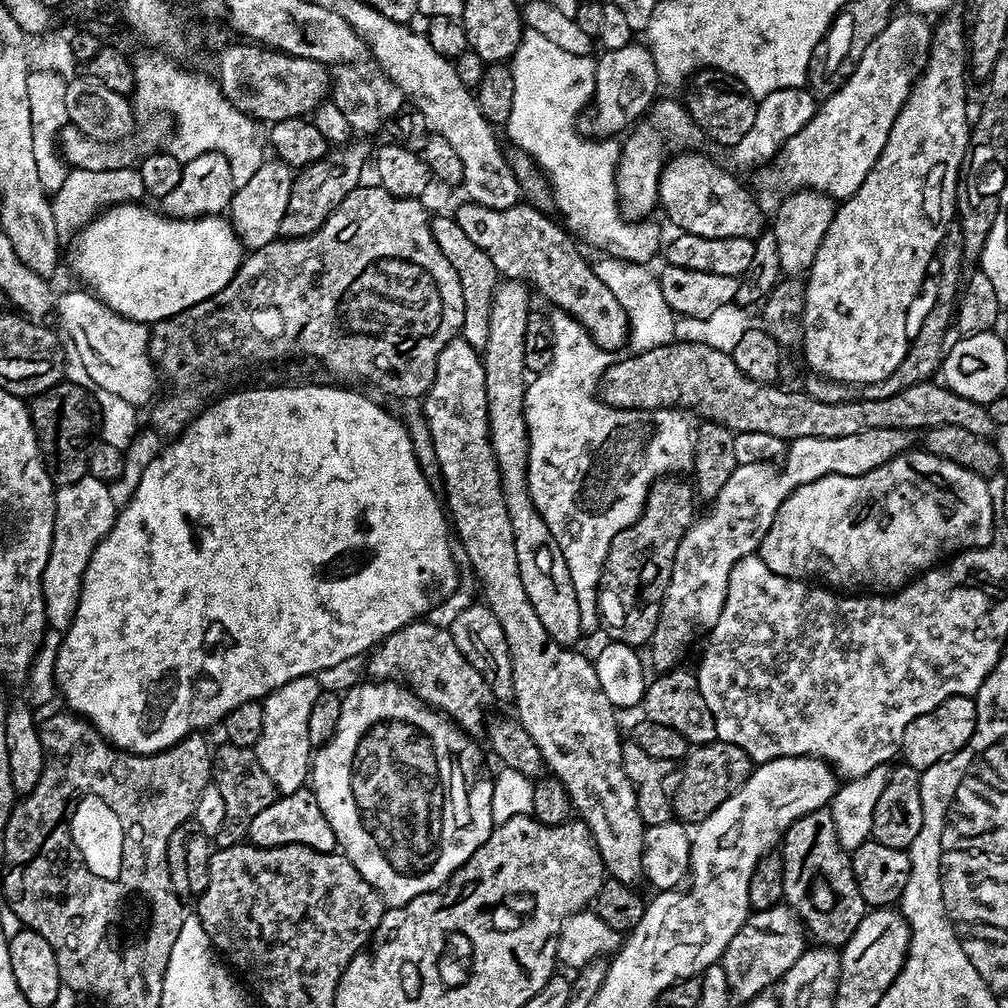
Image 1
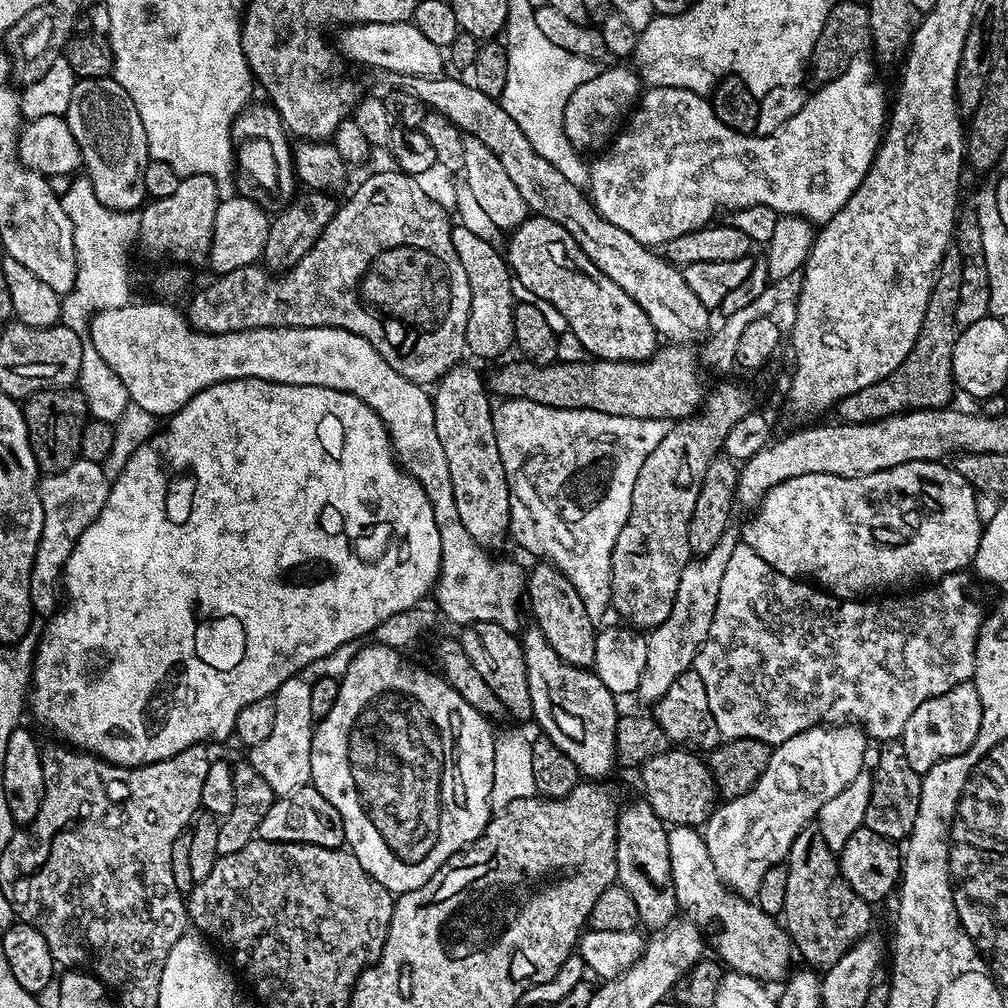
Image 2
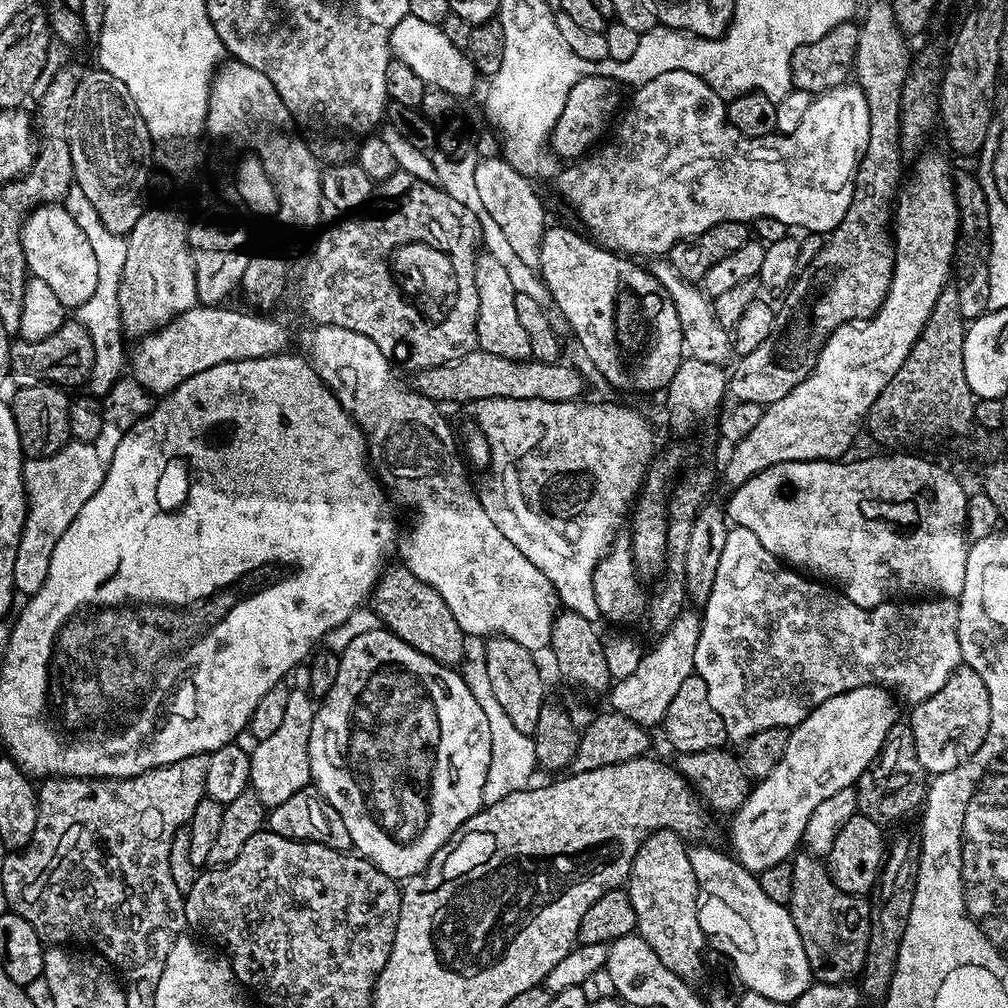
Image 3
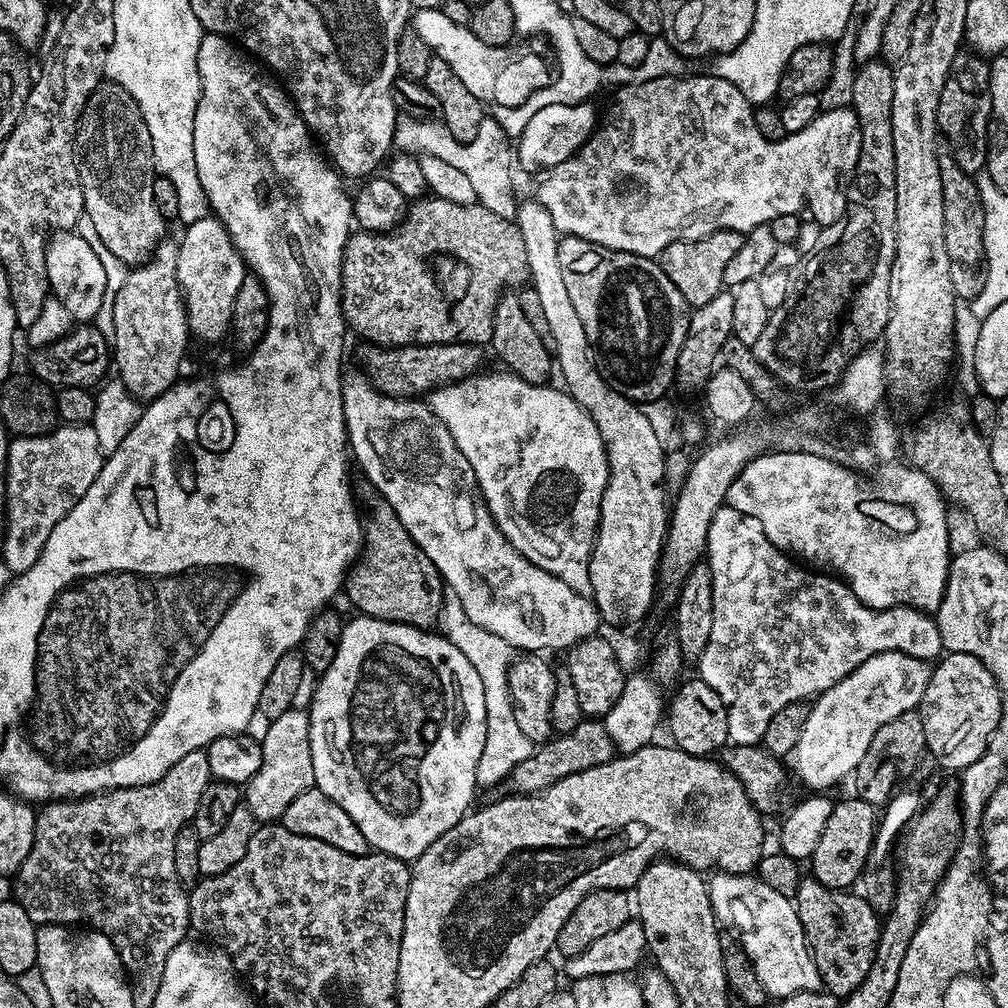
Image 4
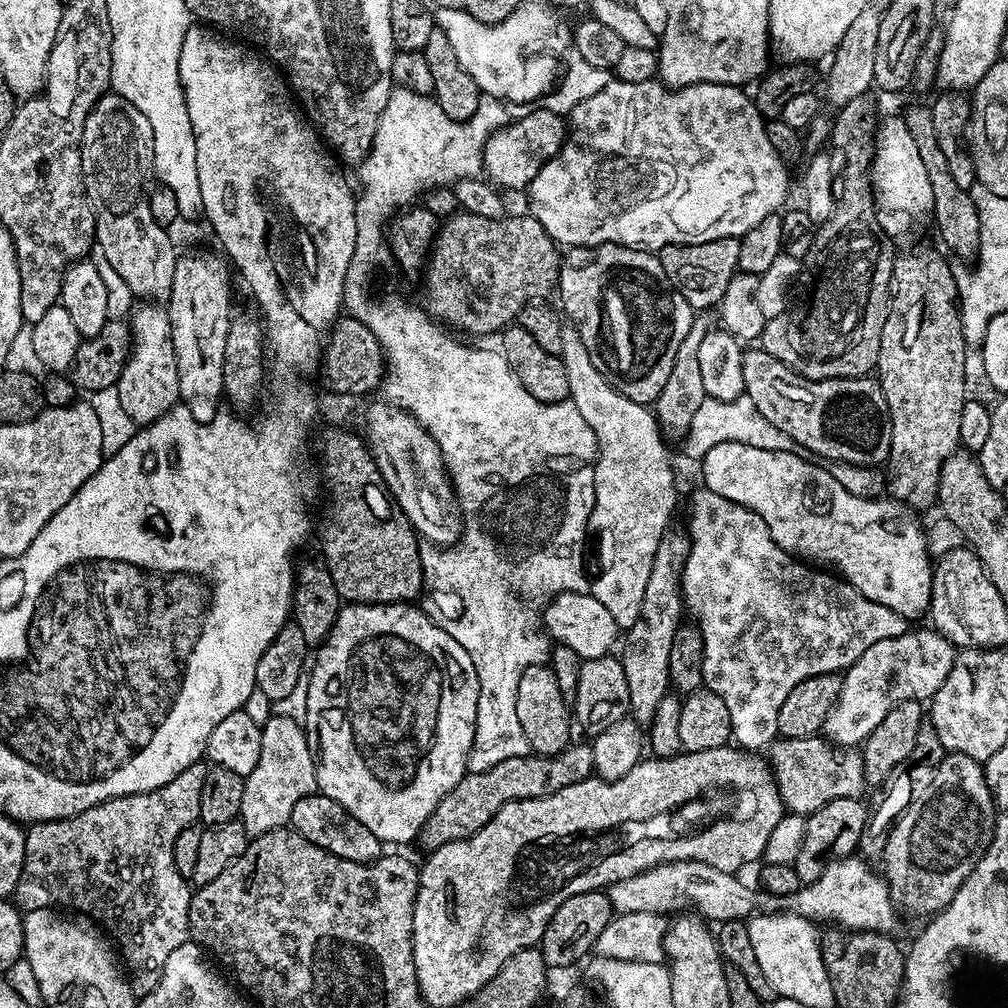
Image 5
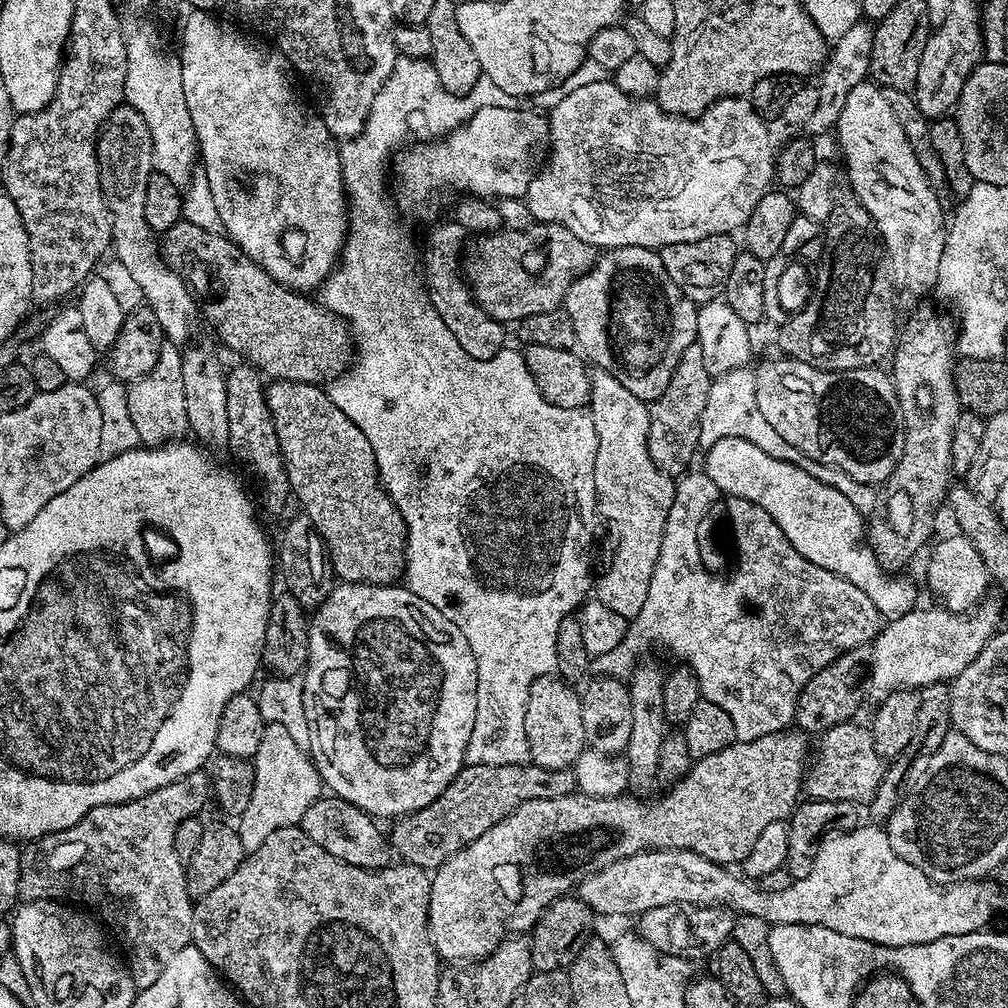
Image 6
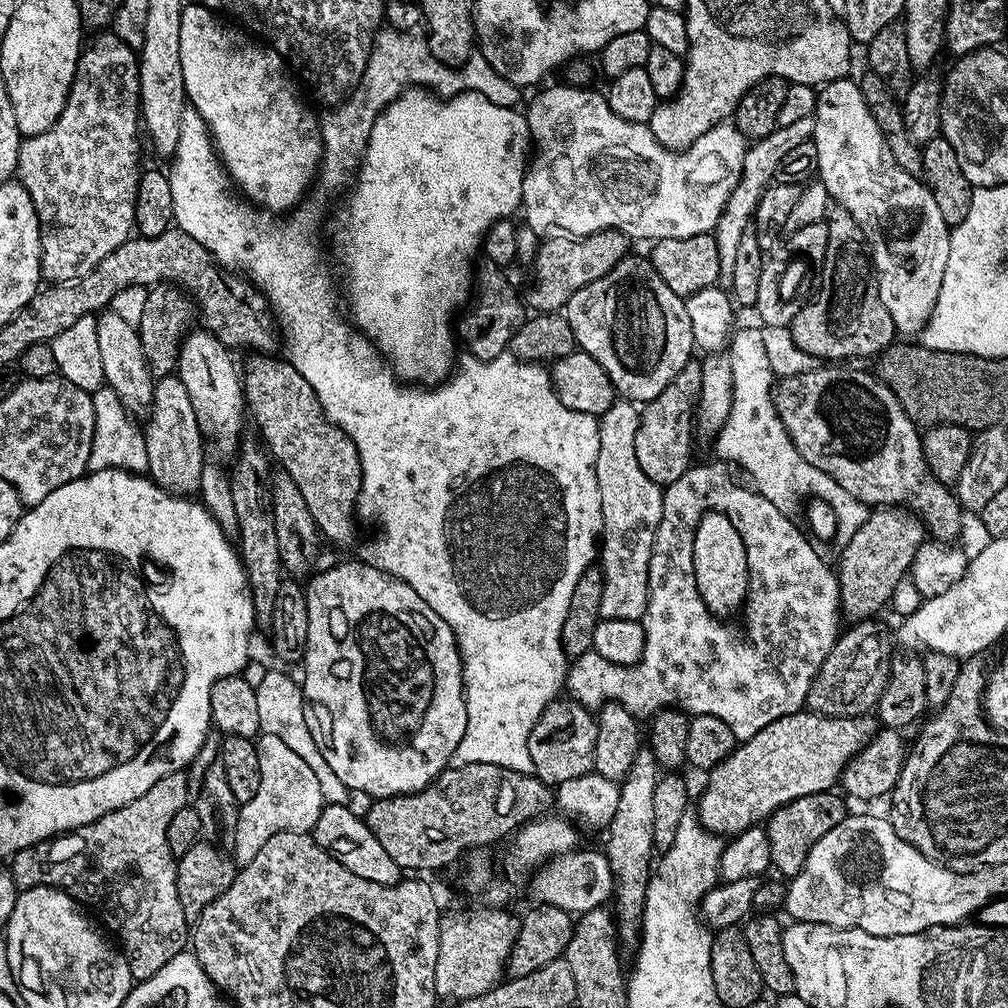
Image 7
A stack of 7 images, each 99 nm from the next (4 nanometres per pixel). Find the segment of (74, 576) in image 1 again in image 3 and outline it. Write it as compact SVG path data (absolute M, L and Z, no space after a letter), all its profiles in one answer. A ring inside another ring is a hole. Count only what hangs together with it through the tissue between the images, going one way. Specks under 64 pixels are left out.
M76 439L69 440L58 454L41 460L25 459L24 493L28 499L28 513L18 542L18 558L14 562L14 586L21 597L27 598L42 590L58 538L62 538L74 518L78 518L78 510L94 498L98 486L102 486L105 471L106 465L98 458L95 443Z

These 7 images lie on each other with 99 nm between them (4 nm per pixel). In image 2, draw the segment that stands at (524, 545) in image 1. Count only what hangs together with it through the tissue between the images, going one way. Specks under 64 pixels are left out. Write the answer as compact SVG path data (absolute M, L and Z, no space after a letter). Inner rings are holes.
M551 562L536 564L526 576L526 604L532 607L535 627L542 630L546 642L562 658L562 662L570 662L570 666L591 669L596 662L597 625L586 614L586 606L582 606L582 598L578 590Z

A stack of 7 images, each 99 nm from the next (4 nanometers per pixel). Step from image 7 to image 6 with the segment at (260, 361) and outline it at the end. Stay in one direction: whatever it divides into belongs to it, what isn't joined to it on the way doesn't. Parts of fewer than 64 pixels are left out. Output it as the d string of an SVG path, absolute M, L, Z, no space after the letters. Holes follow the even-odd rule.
M272 380L267 385L266 402L270 406L270 414L274 420L274 430L278 436L278 446L284 459L284 468L288 471L288 487L294 500L301 504L303 515L314 522L318 534L324 543L324 551L330 561L331 571L334 573L337 581L345 584L396 584L401 579L404 570L404 553L408 550L408 531L404 525L404 519L399 510L396 509L396 503L386 495L381 482L380 472L376 468L376 459L374 458L374 446L370 446L370 438L334 406L334 402L328 397L327 391L319 384L307 384L306 382L290 382L289 380Z

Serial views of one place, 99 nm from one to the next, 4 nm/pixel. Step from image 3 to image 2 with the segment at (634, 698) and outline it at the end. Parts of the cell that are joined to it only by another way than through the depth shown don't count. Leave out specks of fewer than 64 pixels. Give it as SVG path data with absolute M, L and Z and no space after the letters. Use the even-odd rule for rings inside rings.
M729 530L718 538L714 550L705 556L689 560L678 578L678 594L670 610L670 618L647 633L646 670L642 670L642 682L636 687L635 695L648 702L655 702L670 690L678 674L689 671L696 663L700 648L708 641L708 631L714 622L714 610L718 606L718 590L722 590L722 574L726 574L726 562L734 554L738 536Z

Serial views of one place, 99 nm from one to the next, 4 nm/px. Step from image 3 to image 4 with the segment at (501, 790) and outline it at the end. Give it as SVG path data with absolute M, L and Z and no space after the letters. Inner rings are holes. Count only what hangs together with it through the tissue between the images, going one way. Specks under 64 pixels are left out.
M450 594L445 597L438 622L441 633L466 655L482 680L486 703L486 746L482 746L482 758L478 758L476 783L481 789L492 788L495 784L503 785L514 768L520 762L526 762L526 758L530 758L534 751L532 740L518 730L509 696L508 672L514 659L514 650L505 639L470 622L457 596Z

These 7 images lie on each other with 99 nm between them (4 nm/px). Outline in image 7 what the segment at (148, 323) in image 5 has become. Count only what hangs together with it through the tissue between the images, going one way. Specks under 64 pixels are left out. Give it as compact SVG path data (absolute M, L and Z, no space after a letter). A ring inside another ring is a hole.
M169 374L155 381L150 411L148 421L142 424L148 459L147 475L160 488L177 496L199 493L206 463L204 442L200 438L202 429L194 414L194 406L190 406L190 394L186 394L186 386L182 386L179 375Z

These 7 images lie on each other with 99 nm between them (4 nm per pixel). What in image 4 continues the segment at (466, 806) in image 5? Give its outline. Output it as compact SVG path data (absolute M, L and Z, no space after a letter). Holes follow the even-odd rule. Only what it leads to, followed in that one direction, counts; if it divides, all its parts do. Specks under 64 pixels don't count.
M585 718L574 730L557 735L547 744L537 747L526 762L520 762L509 774L506 784L513 793L535 794L544 792L550 786L562 782L562 778L570 778L570 774L578 774L582 770L590 770L590 766L602 766L617 755L614 742L606 732L603 719Z

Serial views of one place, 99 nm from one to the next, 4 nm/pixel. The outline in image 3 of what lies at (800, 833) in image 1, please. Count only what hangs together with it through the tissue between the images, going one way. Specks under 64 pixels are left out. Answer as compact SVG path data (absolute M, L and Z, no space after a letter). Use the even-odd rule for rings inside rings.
M797 855L791 861L794 870L794 894L786 907L794 918L794 926L798 926L798 938L802 938L806 962L810 962L813 977L821 984L851 981L864 970L872 905L864 896L838 890L838 886L834 886L830 878L827 863L821 857L803 855Z

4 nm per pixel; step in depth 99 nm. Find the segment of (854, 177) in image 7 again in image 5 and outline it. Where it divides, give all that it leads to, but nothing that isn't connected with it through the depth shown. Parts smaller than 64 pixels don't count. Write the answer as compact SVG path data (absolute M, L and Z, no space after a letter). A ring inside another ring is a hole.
M903 115L888 116L879 121L876 129L876 153L872 159L872 193L876 196L876 213L884 233L893 238L904 236L920 219L931 213L934 206L934 190L930 186L930 174L922 166L910 130L906 130Z

